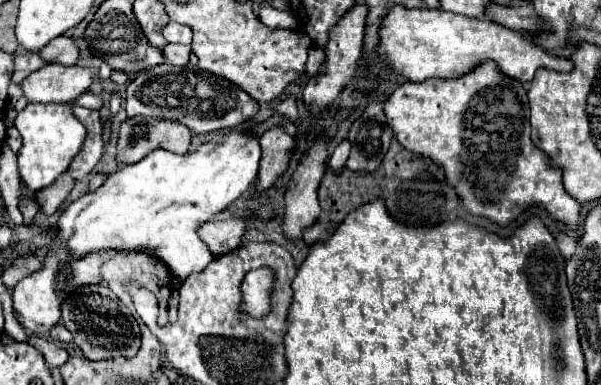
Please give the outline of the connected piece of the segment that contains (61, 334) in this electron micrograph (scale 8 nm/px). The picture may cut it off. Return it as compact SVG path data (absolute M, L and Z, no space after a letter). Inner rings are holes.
M58 323L58 325L54 325L54 327L50 329L50 337L52 337L54 341L58 341L58 343L70 343L70 341L72 341L72 333L70 333L62 323Z

